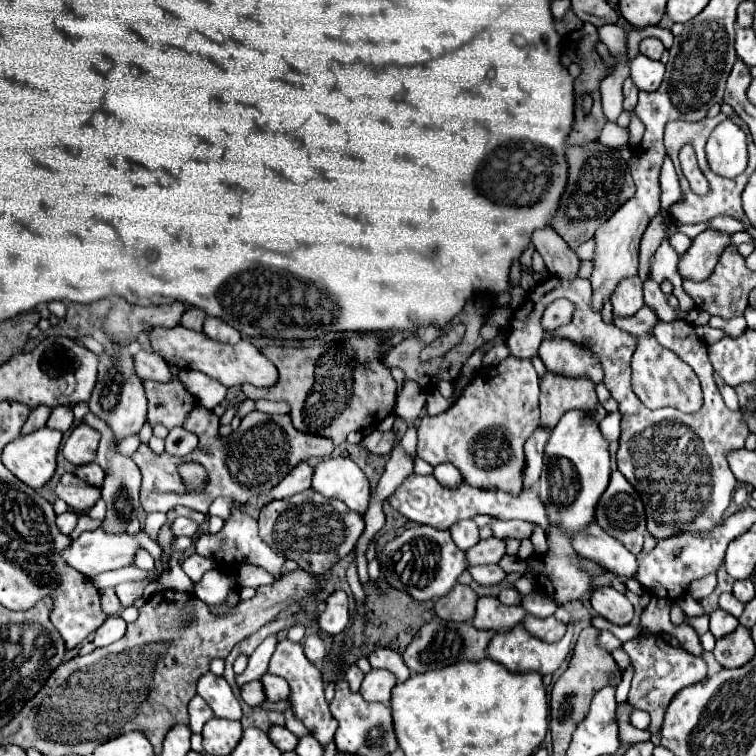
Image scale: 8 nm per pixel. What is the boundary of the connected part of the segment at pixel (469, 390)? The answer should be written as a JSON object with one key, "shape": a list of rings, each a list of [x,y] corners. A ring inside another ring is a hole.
{"shape":[[[509,355],[499,365],[487,369],[487,373],[473,377],[473,381],[465,387],[463,395],[455,401],[451,409],[435,417],[423,417],[417,427],[419,443],[417,457],[425,459],[433,467],[439,463],[453,463],[463,479],[473,487],[499,487],[507,493],[519,493],[521,489],[521,473],[525,465],[523,445],[527,437],[539,427],[539,377],[529,359],[517,359]]]}

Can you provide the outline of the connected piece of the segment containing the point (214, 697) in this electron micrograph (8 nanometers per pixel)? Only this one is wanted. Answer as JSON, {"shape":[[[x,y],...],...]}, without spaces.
{"shape":[[[207,671],[197,683],[197,695],[201,695],[207,701],[215,717],[241,719],[241,705],[223,677]]]}

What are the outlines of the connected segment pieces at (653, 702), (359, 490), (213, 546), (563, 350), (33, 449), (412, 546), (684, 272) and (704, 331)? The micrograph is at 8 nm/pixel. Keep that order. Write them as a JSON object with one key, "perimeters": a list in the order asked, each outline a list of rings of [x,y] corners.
{"perimeters":[[[[655,633],[637,635],[635,639],[623,643],[623,651],[629,655],[631,665],[633,665],[633,681],[631,681],[631,691],[629,691],[629,705],[633,709],[647,711],[651,715],[651,723],[649,723],[647,731],[657,733],[663,727],[663,713],[665,713],[669,701],[673,699],[673,695],[679,693],[683,687],[689,687],[689,685],[695,685],[695,683],[703,681],[707,677],[707,665],[705,665],[705,661],[701,657],[695,657],[695,655],[683,651],[683,649],[673,649],[661,635],[655,635]]],[[[329,457],[315,467],[313,489],[329,499],[343,501],[349,509],[365,515],[371,487],[365,473],[347,457]]],[[[233,505],[233,513],[231,517],[225,521],[223,529],[217,533],[217,535],[201,535],[197,541],[195,541],[195,549],[199,555],[203,557],[209,557],[217,563],[217,567],[225,567],[227,563],[233,563],[233,565],[243,565],[243,563],[249,563],[249,565],[259,565],[263,569],[267,569],[269,573],[277,575],[281,571],[281,567],[285,565],[285,557],[283,555],[277,555],[273,553],[271,547],[267,547],[259,533],[257,533],[257,521],[253,521],[243,509],[239,509],[237,505]]],[[[545,339],[539,347],[539,357],[551,373],[589,377],[593,383],[603,381],[603,367],[595,353],[583,349],[571,339]]],[[[43,427],[37,433],[21,435],[3,449],[3,465],[25,485],[39,489],[55,473],[55,457],[61,437],[61,431],[53,431],[49,427]]],[[[411,525],[399,537],[389,541],[379,553],[381,571],[389,585],[407,591],[417,601],[435,601],[457,583],[457,577],[467,569],[465,553],[453,543],[449,531],[439,531],[431,525]]],[[[707,229],[701,235],[697,235],[689,251],[679,257],[681,277],[691,281],[707,279],[713,273],[721,253],[729,245],[731,245],[731,235],[717,229]]],[[[709,325],[695,327],[695,333],[697,333],[697,337],[699,337],[701,341],[707,341],[707,343],[711,343],[711,341],[719,341],[721,337],[725,337],[725,335],[723,335],[723,331],[713,329],[713,327],[709,327]]]]}

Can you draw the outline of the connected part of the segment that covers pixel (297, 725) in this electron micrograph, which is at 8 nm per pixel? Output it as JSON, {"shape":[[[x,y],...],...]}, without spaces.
{"shape":[[[287,705],[287,709],[285,709],[285,719],[287,719],[287,729],[291,731],[291,733],[295,733],[297,737],[305,737],[305,735],[311,735],[307,729],[305,729],[305,725],[291,713],[291,705]]]}

